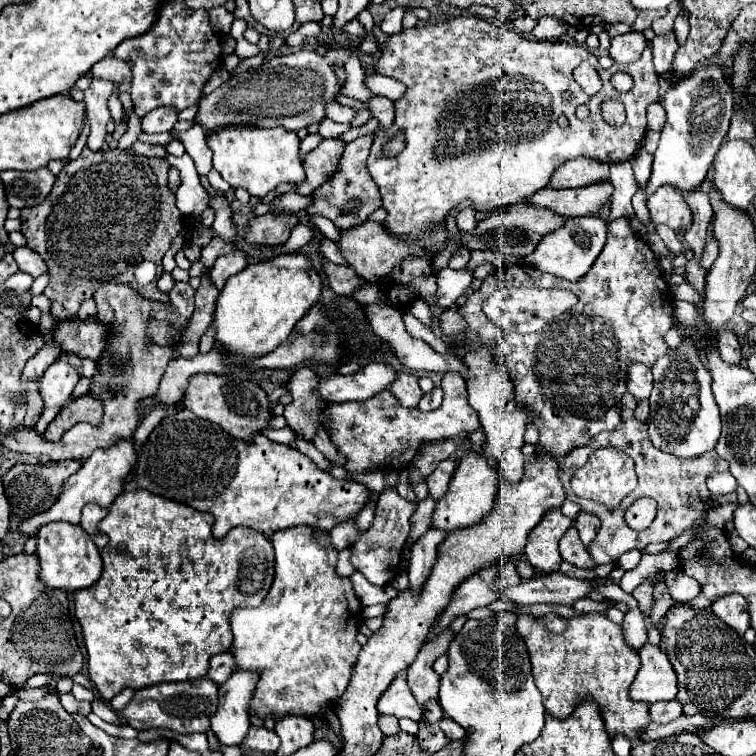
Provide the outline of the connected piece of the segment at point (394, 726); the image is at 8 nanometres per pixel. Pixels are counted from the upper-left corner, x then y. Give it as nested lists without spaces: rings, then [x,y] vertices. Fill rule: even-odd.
[[[380,715],[378,717],[378,727],[384,735],[394,735],[396,731],[400,731],[398,717],[394,717],[394,715]]]

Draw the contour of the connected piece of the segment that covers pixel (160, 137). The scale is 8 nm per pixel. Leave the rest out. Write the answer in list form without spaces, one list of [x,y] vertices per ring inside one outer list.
[[[143,133],[138,138],[139,141],[154,145],[162,145],[167,146],[172,140],[174,140],[174,137],[170,135],[170,133],[160,133],[160,134],[146,134]]]

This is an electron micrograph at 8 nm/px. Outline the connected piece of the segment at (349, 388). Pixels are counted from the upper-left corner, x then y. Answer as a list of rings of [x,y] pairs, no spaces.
[[[368,363],[360,373],[356,375],[332,375],[328,379],[320,379],[318,393],[326,401],[358,401],[358,399],[370,399],[376,393],[384,391],[388,385],[392,385],[398,377],[398,371],[388,363]]]

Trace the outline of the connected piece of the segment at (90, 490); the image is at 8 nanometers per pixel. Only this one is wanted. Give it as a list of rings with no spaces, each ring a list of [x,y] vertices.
[[[120,439],[108,449],[96,449],[84,461],[80,471],[76,471],[76,475],[72,475],[72,479],[68,479],[68,483],[64,485],[64,495],[60,495],[58,503],[54,503],[46,513],[40,513],[40,515],[34,515],[28,521],[22,521],[20,533],[24,537],[34,537],[38,527],[42,527],[46,523],[52,523],[52,521],[68,521],[68,523],[78,525],[80,523],[80,511],[86,503],[98,503],[100,507],[108,507],[122,493],[124,479],[130,475],[130,471],[136,465],[138,453],[136,453],[132,443],[134,443],[132,439]]]

